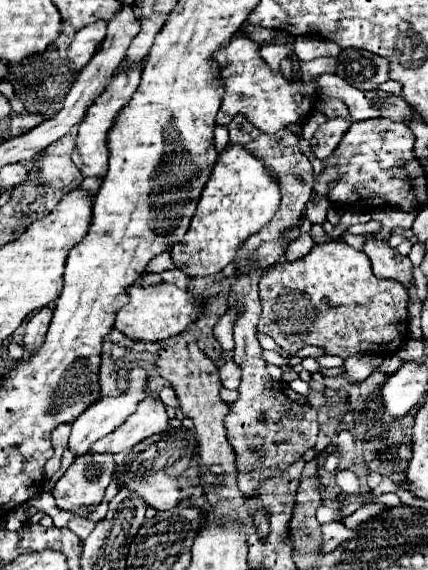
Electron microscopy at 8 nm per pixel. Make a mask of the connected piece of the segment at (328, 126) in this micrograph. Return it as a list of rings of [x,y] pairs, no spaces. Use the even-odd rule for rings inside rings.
[[[346,118],[326,120],[310,140],[312,154],[318,160],[326,160],[334,152],[334,148],[340,144],[340,140],[342,140],[344,132],[348,130],[348,126],[350,126],[350,120],[346,120]]]

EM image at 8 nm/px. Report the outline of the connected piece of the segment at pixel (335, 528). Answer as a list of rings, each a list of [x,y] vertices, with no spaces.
[[[326,522],[322,524],[322,542],[320,542],[320,550],[332,552],[334,548],[338,548],[342,542],[350,540],[352,536],[356,536],[356,530],[348,530],[344,524],[340,522]]]

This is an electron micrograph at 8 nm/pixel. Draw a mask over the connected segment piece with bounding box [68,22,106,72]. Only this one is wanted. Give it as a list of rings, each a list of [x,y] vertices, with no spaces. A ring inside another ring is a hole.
[[[94,22],[94,26],[86,26],[76,32],[68,50],[68,58],[76,72],[80,72],[82,66],[90,62],[90,58],[94,56],[94,48],[104,40],[104,36],[106,36],[106,22]]]

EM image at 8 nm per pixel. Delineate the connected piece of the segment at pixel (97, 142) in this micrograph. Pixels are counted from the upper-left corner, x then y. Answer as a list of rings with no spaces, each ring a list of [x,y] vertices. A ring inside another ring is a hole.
[[[124,68],[118,70],[110,84],[106,86],[106,90],[92,102],[92,106],[88,108],[84,120],[78,126],[78,138],[76,138],[76,148],[72,152],[72,162],[78,166],[78,170],[82,172],[82,176],[104,176],[106,174],[106,162],[108,162],[108,154],[106,154],[106,134],[110,132],[110,126],[114,124],[114,118],[118,116],[118,110],[122,110],[122,106],[126,106],[126,102],[130,102],[132,94],[136,92],[138,84],[140,84],[140,68]]]

